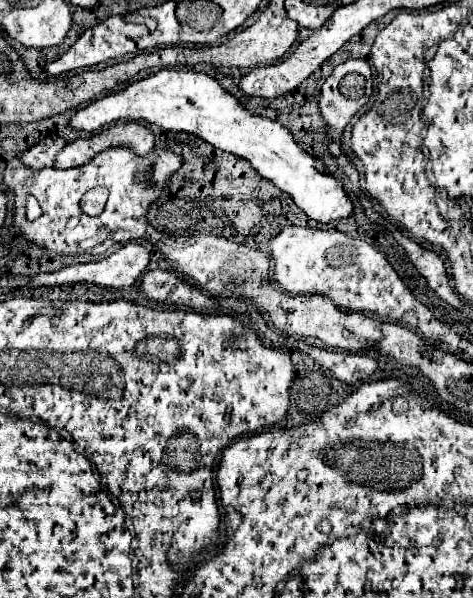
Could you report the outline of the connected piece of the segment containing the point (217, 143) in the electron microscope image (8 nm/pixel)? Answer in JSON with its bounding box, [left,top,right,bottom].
[71,71,353,223]

